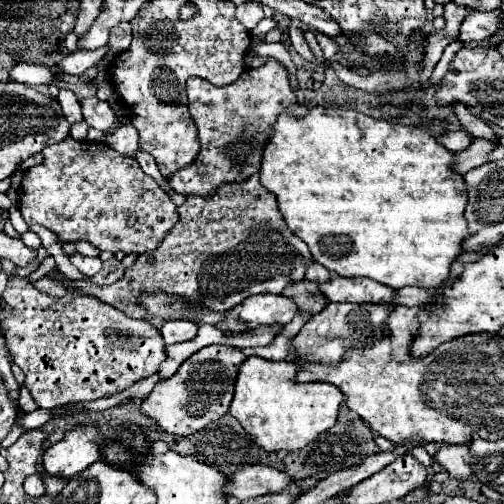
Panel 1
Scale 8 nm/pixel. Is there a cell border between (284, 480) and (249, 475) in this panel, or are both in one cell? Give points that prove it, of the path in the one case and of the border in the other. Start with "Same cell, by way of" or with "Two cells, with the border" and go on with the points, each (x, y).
Same cell, by way of (260, 472)

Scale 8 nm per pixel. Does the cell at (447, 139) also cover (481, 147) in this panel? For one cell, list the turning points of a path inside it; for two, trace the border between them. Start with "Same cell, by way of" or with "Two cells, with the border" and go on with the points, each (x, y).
Two cells, with the border (455, 153), (467, 150), (470, 147), (470, 144), (472, 144), (474, 138)

